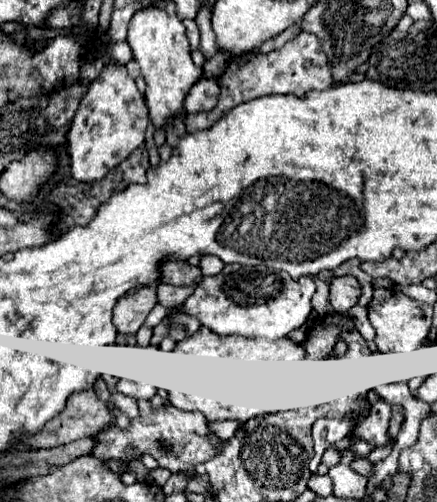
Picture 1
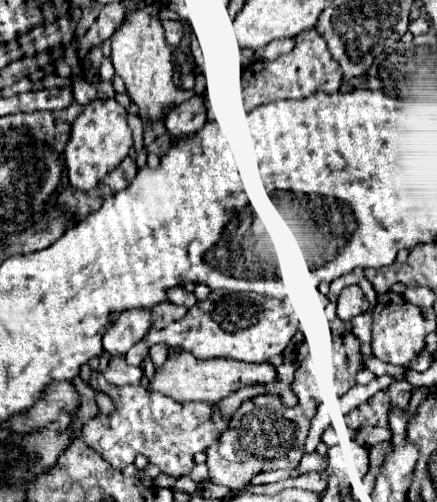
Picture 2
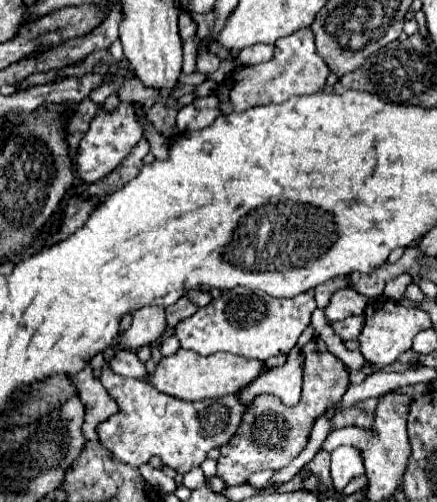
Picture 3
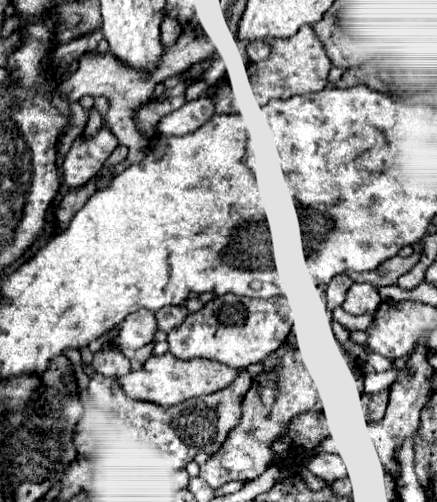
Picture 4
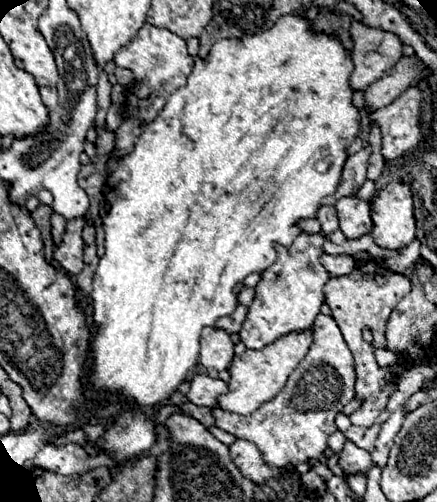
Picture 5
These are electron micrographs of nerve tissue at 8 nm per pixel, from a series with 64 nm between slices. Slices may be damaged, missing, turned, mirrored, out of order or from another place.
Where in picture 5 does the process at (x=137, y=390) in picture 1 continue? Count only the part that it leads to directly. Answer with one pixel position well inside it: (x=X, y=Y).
(x=204, y=391)

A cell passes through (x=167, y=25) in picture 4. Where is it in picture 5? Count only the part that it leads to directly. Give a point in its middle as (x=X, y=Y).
(x=50, y=95)

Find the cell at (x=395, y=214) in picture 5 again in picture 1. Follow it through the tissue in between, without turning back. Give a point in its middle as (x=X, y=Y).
(x=402, y=324)

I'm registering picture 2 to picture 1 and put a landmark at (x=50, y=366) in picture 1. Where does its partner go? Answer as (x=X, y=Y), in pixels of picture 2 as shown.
(x=36, y=362)

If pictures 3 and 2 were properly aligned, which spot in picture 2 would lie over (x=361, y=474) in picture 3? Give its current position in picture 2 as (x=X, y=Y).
(x=365, y=473)

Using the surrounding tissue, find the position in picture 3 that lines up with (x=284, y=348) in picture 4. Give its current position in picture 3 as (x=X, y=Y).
(x=299, y=343)

